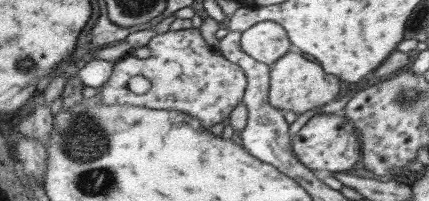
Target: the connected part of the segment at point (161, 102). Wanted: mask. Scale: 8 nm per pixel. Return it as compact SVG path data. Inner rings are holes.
M190 27L185 31L168 29L151 37L145 46L150 51L148 57L139 59L130 53L113 62L112 73L99 87L99 103L183 111L195 117L204 129L220 123L241 103L245 90L244 72L238 65L228 63L224 56L211 50L198 28ZM134 75L142 75L150 82L150 88L145 93L134 94L128 90L126 83Z

